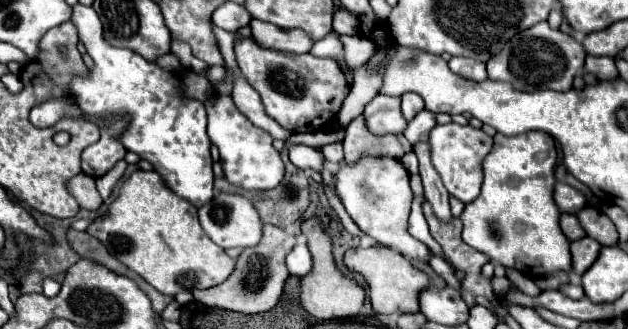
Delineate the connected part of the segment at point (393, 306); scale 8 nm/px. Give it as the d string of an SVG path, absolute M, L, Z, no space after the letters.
M375 245L369 249L349 249L343 257L343 263L349 271L365 277L369 285L369 299L375 313L417 313L419 311L417 295L423 287L429 285L429 277L423 271L415 269L401 253L383 245Z

